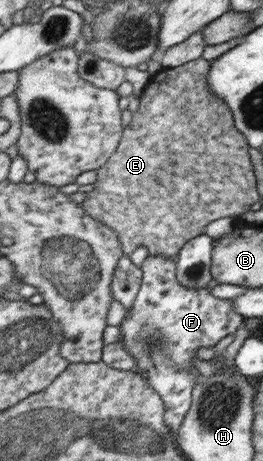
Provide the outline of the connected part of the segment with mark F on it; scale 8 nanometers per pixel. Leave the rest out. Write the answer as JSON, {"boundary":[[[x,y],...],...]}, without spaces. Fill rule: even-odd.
{"boundary":[[[148,256],[140,265],[141,279],[135,299],[130,309],[125,312],[123,321],[119,323],[119,341],[127,350],[129,356],[135,358],[135,370],[145,372],[149,386],[156,391],[165,404],[165,426],[175,435],[184,421],[185,413],[192,407],[192,386],[194,373],[191,366],[192,357],[197,355],[199,348],[211,348],[223,339],[225,335],[233,333],[241,323],[241,314],[232,307],[232,302],[225,299],[215,299],[209,295],[207,289],[185,287],[176,279],[176,264],[174,257]]]}

